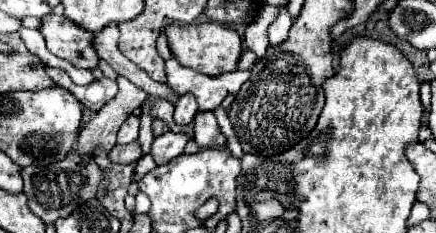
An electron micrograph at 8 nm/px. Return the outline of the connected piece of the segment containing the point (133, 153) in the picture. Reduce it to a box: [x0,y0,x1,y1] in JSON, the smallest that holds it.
[109,140,143,164]

